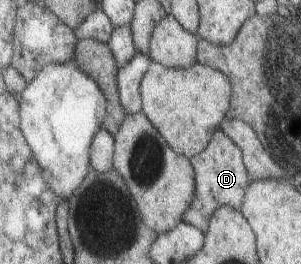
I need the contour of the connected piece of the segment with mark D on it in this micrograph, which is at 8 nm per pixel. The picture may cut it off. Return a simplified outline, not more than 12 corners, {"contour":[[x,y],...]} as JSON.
{"contour":[[223,127],[193,158],[198,192],[185,221],[208,232],[216,212],[244,210],[254,182]]}

